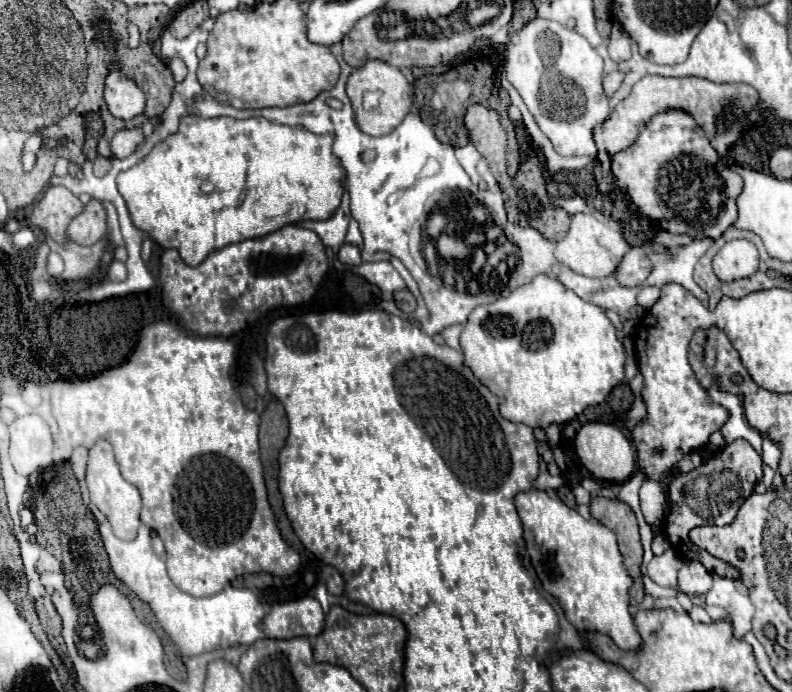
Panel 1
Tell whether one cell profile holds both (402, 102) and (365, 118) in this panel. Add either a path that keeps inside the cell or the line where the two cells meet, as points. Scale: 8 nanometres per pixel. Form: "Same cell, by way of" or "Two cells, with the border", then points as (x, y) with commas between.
Same cell, by way of (395, 108), (388, 115)

